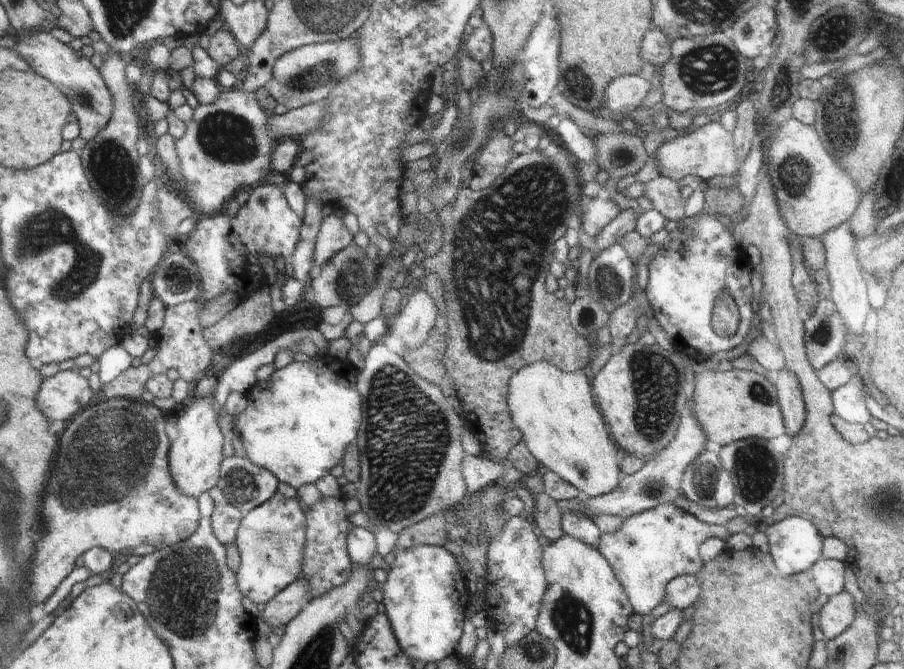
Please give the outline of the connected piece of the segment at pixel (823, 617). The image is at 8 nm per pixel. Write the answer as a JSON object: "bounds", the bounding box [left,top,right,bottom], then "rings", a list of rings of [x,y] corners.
{"bounds":[818,591,855,641],"rings":[[[846,591],[831,596],[821,608],[818,624],[825,636],[825,641],[842,635],[855,620],[854,600]]]}

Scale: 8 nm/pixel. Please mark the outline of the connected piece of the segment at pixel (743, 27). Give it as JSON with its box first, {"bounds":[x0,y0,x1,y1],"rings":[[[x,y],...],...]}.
{"bounds":[728,2,778,59],"rings":[[[760,2],[742,13],[728,33],[735,47],[751,59],[764,52],[764,48],[776,36],[776,30],[778,26],[775,11],[768,9],[764,2]]]}

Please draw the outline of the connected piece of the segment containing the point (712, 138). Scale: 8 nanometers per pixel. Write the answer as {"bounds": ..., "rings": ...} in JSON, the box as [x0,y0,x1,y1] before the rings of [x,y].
{"bounds":[655,118,740,182],"rings":[[[718,118],[685,132],[684,136],[670,139],[657,148],[655,156],[660,160],[661,175],[676,182],[684,176],[699,176],[704,181],[714,176],[734,176],[740,169],[733,136],[722,127]]]}

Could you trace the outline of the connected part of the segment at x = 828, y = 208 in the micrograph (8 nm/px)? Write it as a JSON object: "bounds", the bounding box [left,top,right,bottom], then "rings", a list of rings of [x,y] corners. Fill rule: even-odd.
{"bounds":[763,118,862,238],"rings":[[[790,118],[787,121],[784,121],[779,127],[778,132],[773,136],[769,147],[767,148],[767,160],[764,159],[763,154],[763,162],[767,162],[767,174],[769,175],[770,182],[772,183],[775,197],[777,200],[778,208],[780,209],[780,214],[782,218],[785,220],[785,223],[788,225],[788,228],[791,230],[792,234],[798,235],[800,238],[807,237],[816,237],[822,238],[822,236],[828,234],[828,232],[834,230],[836,226],[839,226],[840,223],[844,221],[849,222],[852,218],[852,214],[856,210],[858,203],[861,200],[862,192],[858,190],[855,182],[846,174],[843,168],[840,168],[838,164],[836,164],[836,160],[833,159],[833,156],[826,151],[823,146],[822,138],[819,136],[818,129],[815,126],[804,124],[795,118]]]}

